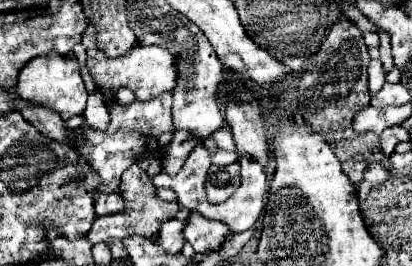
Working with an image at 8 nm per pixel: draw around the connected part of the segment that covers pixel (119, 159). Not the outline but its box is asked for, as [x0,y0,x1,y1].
[69,92,173,194]

